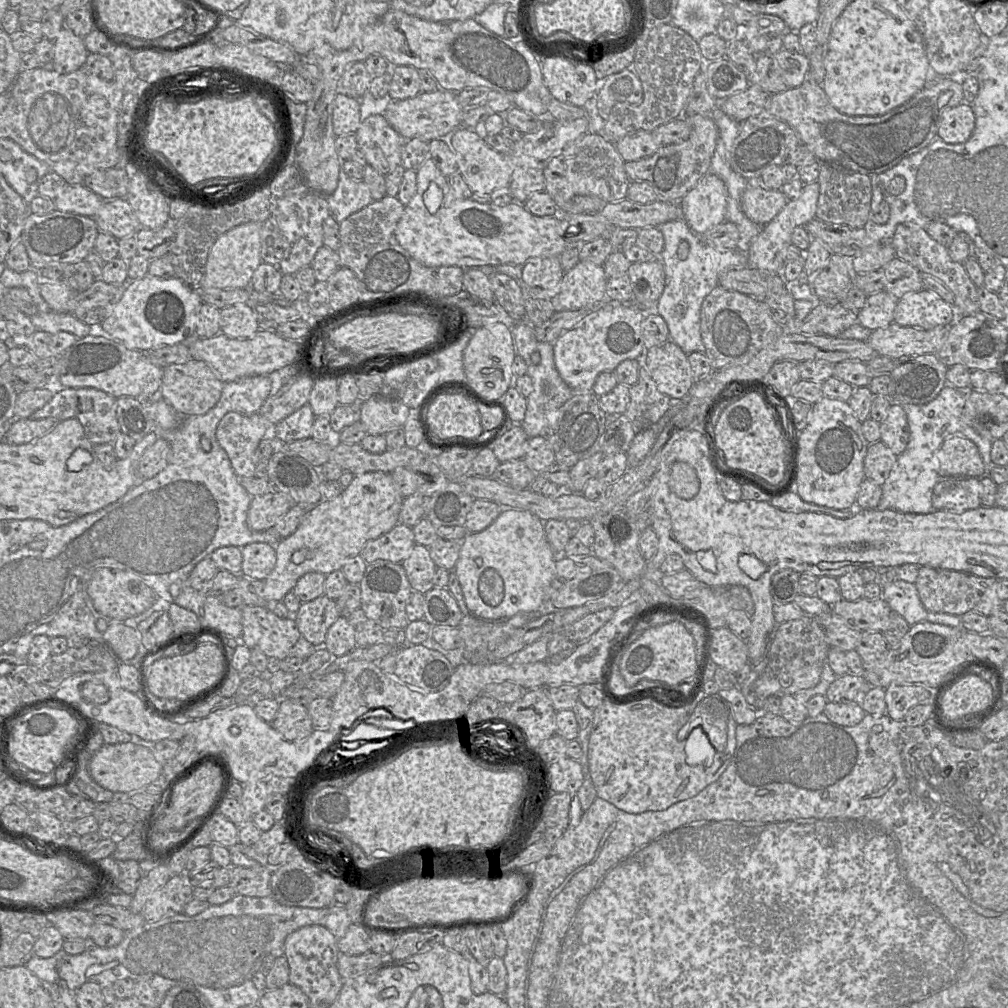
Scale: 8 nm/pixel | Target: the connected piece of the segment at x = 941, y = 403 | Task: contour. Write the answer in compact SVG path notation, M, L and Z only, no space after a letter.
M947 384L939 395L927 404L901 404L907 416L910 438L906 449L897 456L889 477L881 486L882 496L877 509L912 514L929 514L934 511L931 502L932 490L941 479L937 451L948 438L971 440L978 447L985 466L997 466L992 463L990 457L993 440L980 436L966 421L964 406L971 391L971 387L955 388Z

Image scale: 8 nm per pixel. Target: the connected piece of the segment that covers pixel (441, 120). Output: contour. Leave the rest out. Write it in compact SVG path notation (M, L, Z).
M442 89L421 92L404 100L387 99L383 104L383 114L405 140L415 137L426 141L444 138L462 125L462 113L463 108L457 99L457 93Z

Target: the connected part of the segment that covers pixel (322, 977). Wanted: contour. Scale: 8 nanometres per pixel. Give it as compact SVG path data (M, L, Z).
M321 925L302 927L288 935L285 940L282 954L289 966L289 983L299 987L306 994L311 1007L330 1005L342 989L344 979L337 967L340 953L337 940L329 929Z

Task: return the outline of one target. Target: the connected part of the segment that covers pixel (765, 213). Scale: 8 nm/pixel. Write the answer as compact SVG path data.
M757 186L744 191L740 204L751 221L764 226L778 215L788 201L789 198L780 190Z

